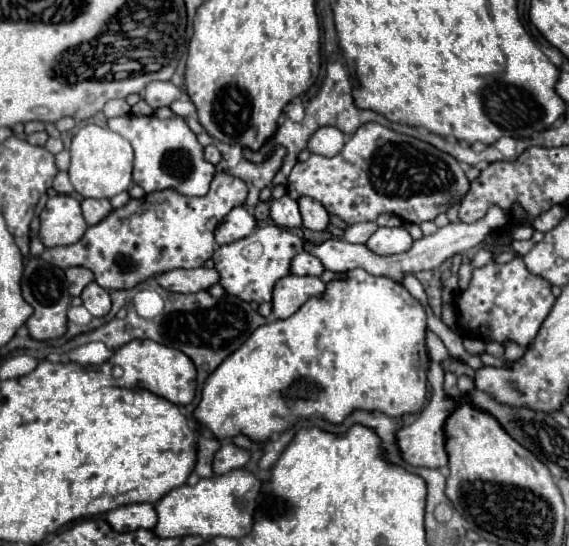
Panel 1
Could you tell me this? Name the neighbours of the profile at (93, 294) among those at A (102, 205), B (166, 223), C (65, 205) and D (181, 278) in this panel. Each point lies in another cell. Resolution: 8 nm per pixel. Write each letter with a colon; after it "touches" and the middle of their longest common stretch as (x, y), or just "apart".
A: apart
B: touches (100, 286)
C: apart
D: apart

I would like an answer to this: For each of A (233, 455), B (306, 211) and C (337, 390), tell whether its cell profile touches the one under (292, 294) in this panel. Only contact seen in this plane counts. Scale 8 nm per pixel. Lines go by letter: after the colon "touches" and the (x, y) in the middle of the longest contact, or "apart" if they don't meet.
A: apart
B: apart
C: touches (302, 304)

